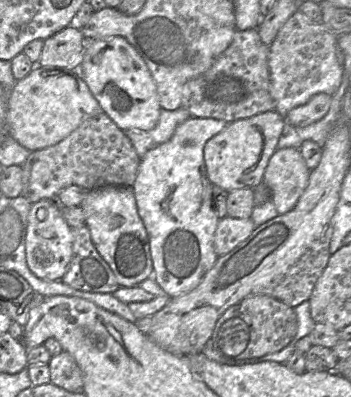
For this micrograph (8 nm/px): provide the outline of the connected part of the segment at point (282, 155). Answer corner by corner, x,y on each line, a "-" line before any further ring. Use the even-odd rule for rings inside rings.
299,148
276,149
269,159
263,183
271,191
271,202
279,214
291,211
309,183
310,169

